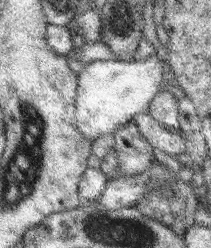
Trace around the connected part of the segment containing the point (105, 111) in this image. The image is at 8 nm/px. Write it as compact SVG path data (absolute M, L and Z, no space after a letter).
M154 52L142 60L95 60L78 74L77 123L87 141L114 135L139 113L150 110L151 101L163 91L167 55Z

